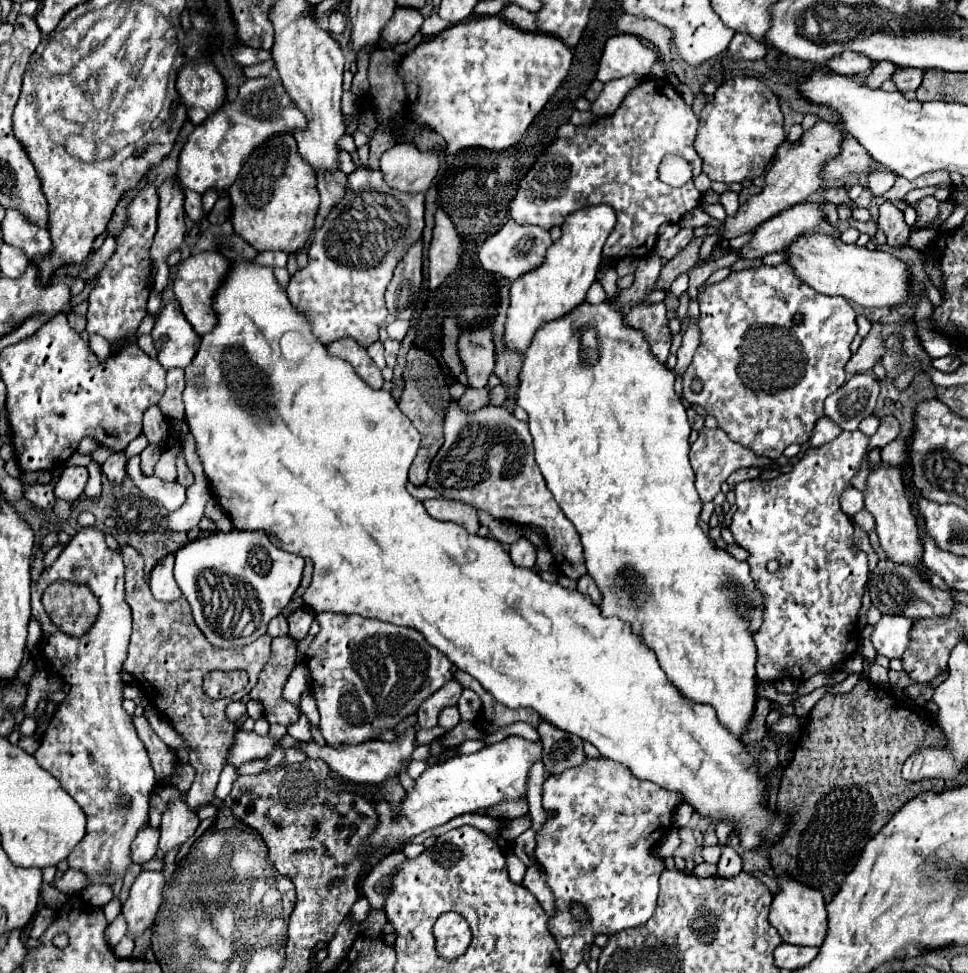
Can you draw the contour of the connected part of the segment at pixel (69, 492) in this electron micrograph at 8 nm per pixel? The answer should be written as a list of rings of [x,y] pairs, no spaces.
[[[67,466],[61,474],[61,480],[55,486],[55,496],[63,498],[67,502],[75,502],[83,494],[87,480],[89,480],[87,468]]]

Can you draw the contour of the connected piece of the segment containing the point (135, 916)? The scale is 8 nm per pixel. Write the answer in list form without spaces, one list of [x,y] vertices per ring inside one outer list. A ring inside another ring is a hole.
[[[143,870],[131,886],[131,894],[121,908],[127,922],[127,938],[135,940],[147,928],[153,926],[157,910],[161,906],[161,892],[165,878],[161,872]]]

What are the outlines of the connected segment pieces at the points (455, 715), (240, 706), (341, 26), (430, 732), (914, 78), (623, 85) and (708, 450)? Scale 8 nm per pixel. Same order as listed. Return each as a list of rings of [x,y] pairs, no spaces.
[[[451,706],[451,708],[443,708],[441,710],[441,714],[439,714],[439,722],[441,724],[453,724],[453,728],[461,722],[461,718],[459,718],[459,710],[457,710],[457,706]]]
[[[231,702],[231,704],[227,706],[225,714],[227,714],[229,722],[233,722],[233,724],[235,724],[235,728],[239,728],[239,724],[237,724],[237,722],[239,722],[241,714],[245,714],[245,704],[243,704],[243,702]]]
[[[339,10],[331,12],[331,16],[329,16],[329,30],[343,32],[345,28],[347,28],[347,22],[345,22],[345,16],[343,16],[343,12],[339,12]]]
[[[436,725],[432,729],[420,729],[416,733],[416,742],[418,745],[428,745],[435,738],[446,734],[448,731]]]
[[[901,68],[897,72],[897,76],[893,78],[893,82],[897,84],[897,88],[901,92],[907,92],[907,90],[917,90],[919,84],[921,84],[921,78],[923,78],[923,72],[921,70],[915,70],[915,68]]]
[[[625,76],[619,80],[607,82],[603,86],[603,92],[599,94],[599,98],[593,102],[591,112],[597,116],[611,116],[621,106],[621,100],[625,100],[627,92],[637,88],[637,84],[641,84],[641,80],[645,80],[645,76]]]
[[[703,428],[699,430],[699,438],[691,444],[691,466],[695,470],[695,488],[699,492],[699,498],[703,504],[711,502],[719,492],[721,492],[721,484],[739,468],[761,468],[761,466],[771,466],[773,462],[769,458],[763,458],[763,456],[757,456],[755,452],[749,452],[749,448],[743,448],[741,444],[737,442],[731,442],[729,436],[721,430],[721,428],[715,428],[715,430],[709,430],[709,428]]]

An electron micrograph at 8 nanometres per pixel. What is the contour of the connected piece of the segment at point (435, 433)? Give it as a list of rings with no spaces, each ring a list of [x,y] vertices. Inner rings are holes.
[[[413,346],[409,350],[403,378],[405,378],[405,388],[403,388],[403,394],[399,400],[399,410],[413,422],[413,426],[421,434],[421,446],[419,446],[417,458],[411,464],[409,482],[415,486],[421,486],[427,480],[427,470],[429,470],[433,456],[443,446],[443,420],[445,420],[447,406],[451,402],[451,396],[449,396],[449,384],[443,376],[441,364],[437,362],[437,358],[433,358],[433,354],[427,348]]]

